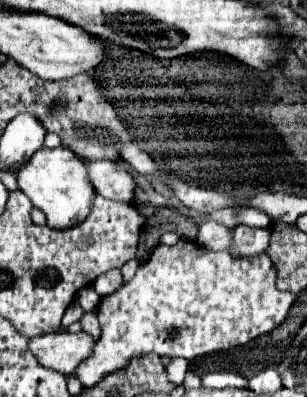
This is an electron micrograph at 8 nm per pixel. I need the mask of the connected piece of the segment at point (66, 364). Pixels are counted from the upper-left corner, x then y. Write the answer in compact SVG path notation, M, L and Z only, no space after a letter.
M48 333L48 335L40 335L36 339L30 339L28 343L32 347L32 353L36 355L38 363L60 371L62 375L70 375L78 363L82 363L92 347L94 347L94 339L88 333Z

